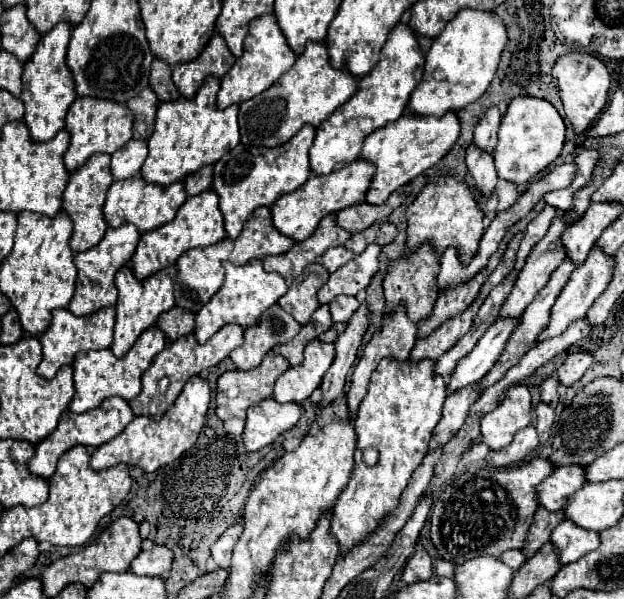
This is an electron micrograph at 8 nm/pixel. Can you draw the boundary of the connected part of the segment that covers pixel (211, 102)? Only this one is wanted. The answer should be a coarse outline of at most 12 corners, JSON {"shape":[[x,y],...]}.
{"shape":[[219,79],[159,105],[147,183],[167,187],[239,143]]}

